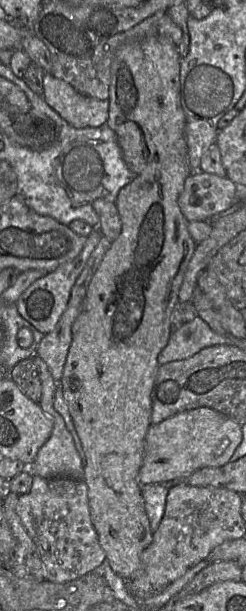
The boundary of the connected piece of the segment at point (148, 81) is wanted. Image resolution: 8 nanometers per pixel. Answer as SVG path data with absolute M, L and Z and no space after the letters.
M155 34L140 41L125 43L115 52L110 70L109 112L106 123L116 134L122 157L127 167L134 174L134 179L124 186L117 195L115 204L121 220L121 233L116 240L111 242L110 247L106 251L89 284L83 300L82 310L72 325L72 342L66 357L63 374L59 381L75 429L86 454L87 461L84 469L84 481L88 487L91 521L97 532L99 544L105 551L106 560L109 562L113 571L125 580L129 580L140 570L141 553L153 540L154 532L150 527L150 521L145 510L138 474L144 459L145 436L149 426L152 424L151 393L159 367L157 360L158 355L169 341L172 313L179 304L179 290L197 244L189 234L187 227L189 221L182 214L178 204L178 198L184 189L185 180L191 174L185 136L186 117L180 105L179 95L181 59L178 46L169 38L159 34Z

